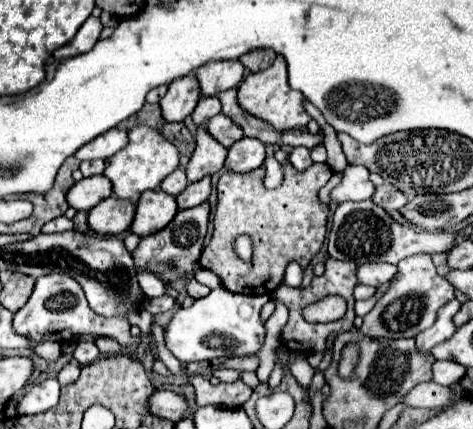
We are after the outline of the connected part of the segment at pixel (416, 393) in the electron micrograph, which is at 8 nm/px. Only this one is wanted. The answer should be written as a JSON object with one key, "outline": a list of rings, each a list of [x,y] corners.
{"outline":[[[427,382],[411,388],[403,404],[411,408],[443,408],[447,402],[451,402],[449,394],[449,388],[439,386],[435,382]]]}

